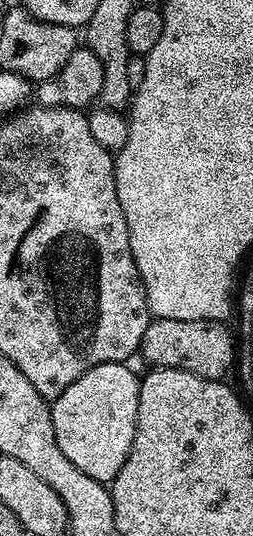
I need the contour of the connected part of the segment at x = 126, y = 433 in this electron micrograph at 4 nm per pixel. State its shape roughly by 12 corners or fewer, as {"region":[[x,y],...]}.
{"region":[[88,369],[53,400],[64,457],[113,484],[132,449],[139,376]]}

